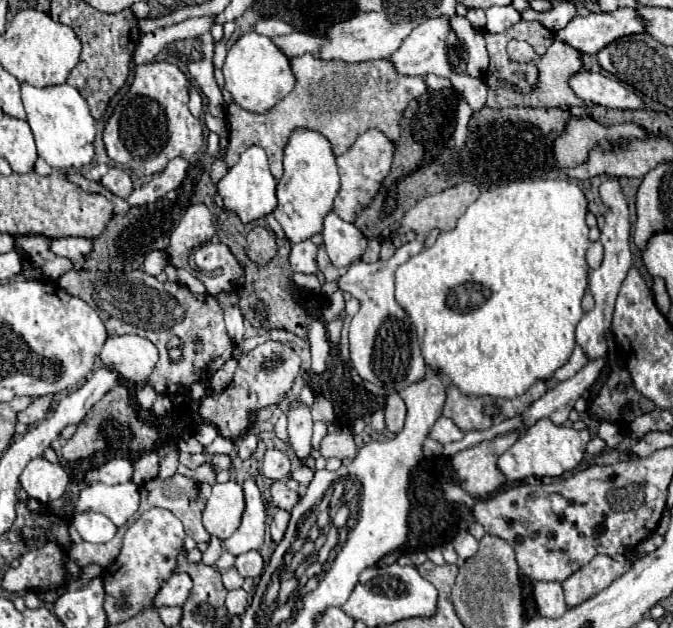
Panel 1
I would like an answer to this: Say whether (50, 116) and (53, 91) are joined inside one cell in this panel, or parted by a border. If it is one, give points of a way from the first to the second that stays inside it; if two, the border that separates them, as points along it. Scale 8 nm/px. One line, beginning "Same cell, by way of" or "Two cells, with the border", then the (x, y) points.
Same cell, by way of (51, 104)

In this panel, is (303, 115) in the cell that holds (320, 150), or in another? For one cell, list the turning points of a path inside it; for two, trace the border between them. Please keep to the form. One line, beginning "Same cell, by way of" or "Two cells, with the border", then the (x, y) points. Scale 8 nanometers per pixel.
Two cells, with the border (280, 175), (284, 172), (283, 160), (286, 145), (296, 129), (320, 132), (331, 143), (331, 150), (336, 157)

